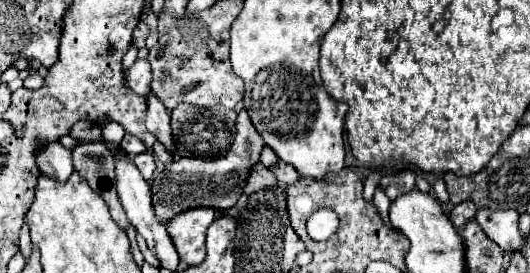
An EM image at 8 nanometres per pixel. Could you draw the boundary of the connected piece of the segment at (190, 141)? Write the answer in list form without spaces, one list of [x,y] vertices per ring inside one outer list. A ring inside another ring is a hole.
[[[179,104],[171,112],[171,128],[173,128],[173,142],[177,156],[191,156],[201,160],[215,160],[229,152],[229,144],[233,144],[237,112],[225,106],[217,108],[197,108],[193,104]]]

